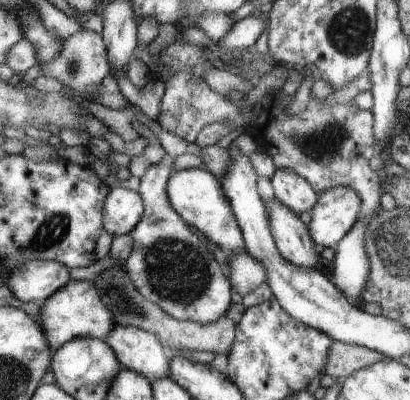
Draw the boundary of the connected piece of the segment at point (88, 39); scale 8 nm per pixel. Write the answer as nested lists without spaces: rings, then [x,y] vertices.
[[[82,29],[67,37],[61,45],[61,51],[55,53],[55,57],[49,63],[41,65],[40,71],[44,77],[55,78],[65,87],[83,93],[85,90],[90,92],[94,87],[101,85],[111,68],[107,46],[101,34]]]

